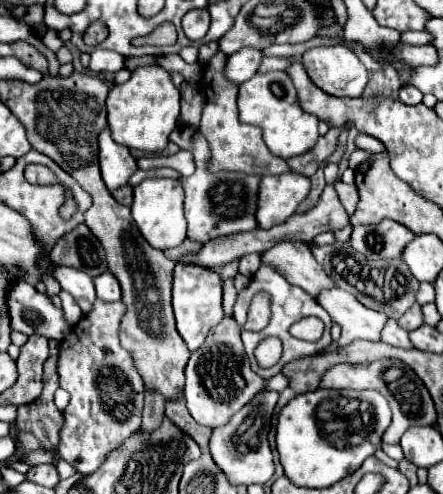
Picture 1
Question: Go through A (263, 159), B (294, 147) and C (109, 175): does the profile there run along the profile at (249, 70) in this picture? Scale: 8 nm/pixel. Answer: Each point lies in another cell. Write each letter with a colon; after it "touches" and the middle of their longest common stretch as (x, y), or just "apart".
A: touches (225, 76)
B: touches (248, 79)
C: apart

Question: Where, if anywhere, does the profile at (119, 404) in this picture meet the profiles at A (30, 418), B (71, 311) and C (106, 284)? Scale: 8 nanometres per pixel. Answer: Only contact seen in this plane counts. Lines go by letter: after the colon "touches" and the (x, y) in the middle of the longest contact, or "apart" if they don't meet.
A: touches (57, 365)
B: touches (78, 321)
C: touches (108, 301)

